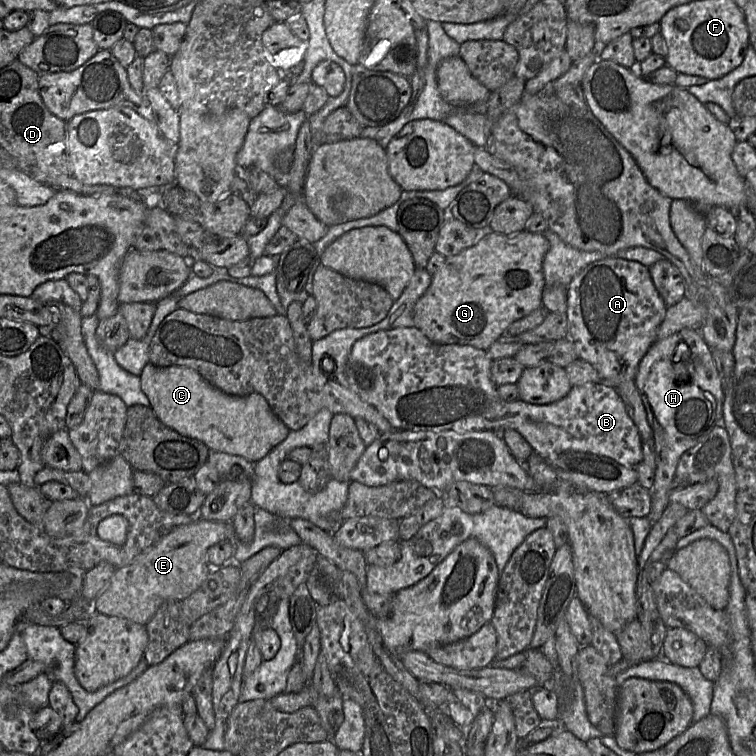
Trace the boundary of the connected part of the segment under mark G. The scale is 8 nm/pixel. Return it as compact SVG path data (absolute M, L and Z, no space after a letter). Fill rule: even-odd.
M523 230L514 235L492 231L485 234L472 246L447 257L440 269L432 275L429 287L414 305L414 326L437 344L470 345L487 350L505 334L511 323L542 306L545 287L542 263L548 249L549 242L542 233Z

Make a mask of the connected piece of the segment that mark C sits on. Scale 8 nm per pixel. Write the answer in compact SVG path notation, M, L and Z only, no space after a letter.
M148 363L139 376L141 389L148 397L157 418L179 434L202 441L211 451L241 456L255 463L290 432L262 395L228 395L191 368L159 367Z

